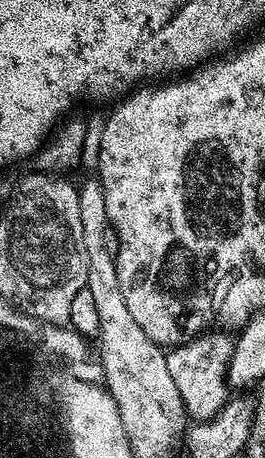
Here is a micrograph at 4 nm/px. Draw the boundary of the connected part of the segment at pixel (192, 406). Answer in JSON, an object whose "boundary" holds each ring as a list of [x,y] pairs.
{"boundary":[[[221,330],[207,331],[186,344],[171,347],[166,352],[168,374],[172,374],[172,382],[176,382],[176,390],[180,390],[180,398],[184,402],[187,417],[191,421],[210,420],[226,405],[228,373],[233,353],[234,340]]]}

